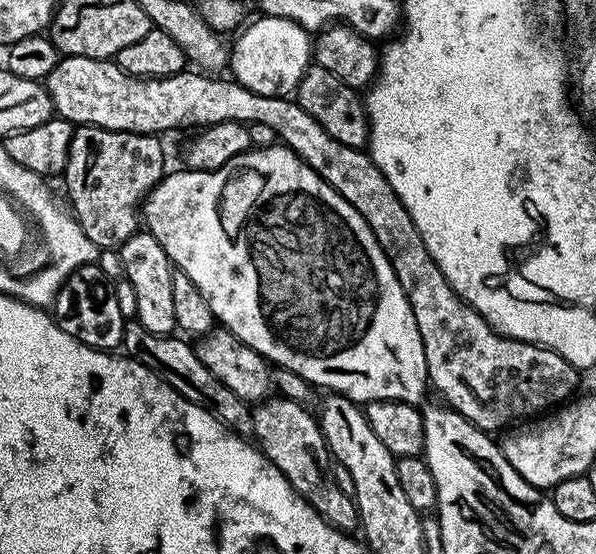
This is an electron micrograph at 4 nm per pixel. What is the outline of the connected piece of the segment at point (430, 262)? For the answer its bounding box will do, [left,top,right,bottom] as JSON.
[44,56,579,434]

